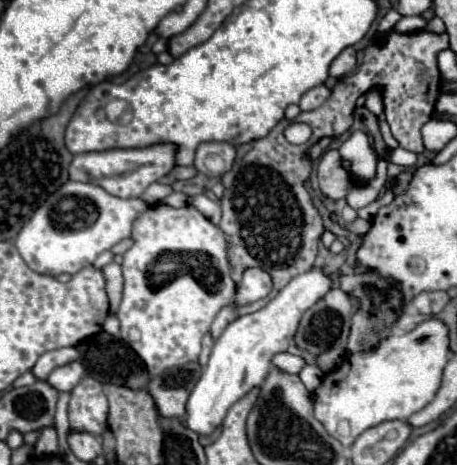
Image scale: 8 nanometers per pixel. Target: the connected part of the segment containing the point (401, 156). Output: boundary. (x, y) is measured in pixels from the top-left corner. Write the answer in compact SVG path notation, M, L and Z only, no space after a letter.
M396 148L396 150L392 150L390 160L394 164L400 164L400 166L414 166L416 164L416 154L410 152L410 150L404 150L404 148Z

